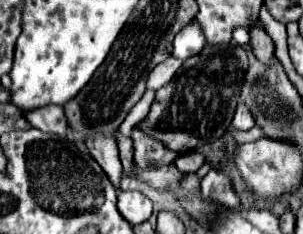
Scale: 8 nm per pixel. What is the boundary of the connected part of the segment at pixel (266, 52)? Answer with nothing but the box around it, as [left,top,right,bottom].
[250,23,274,63]

